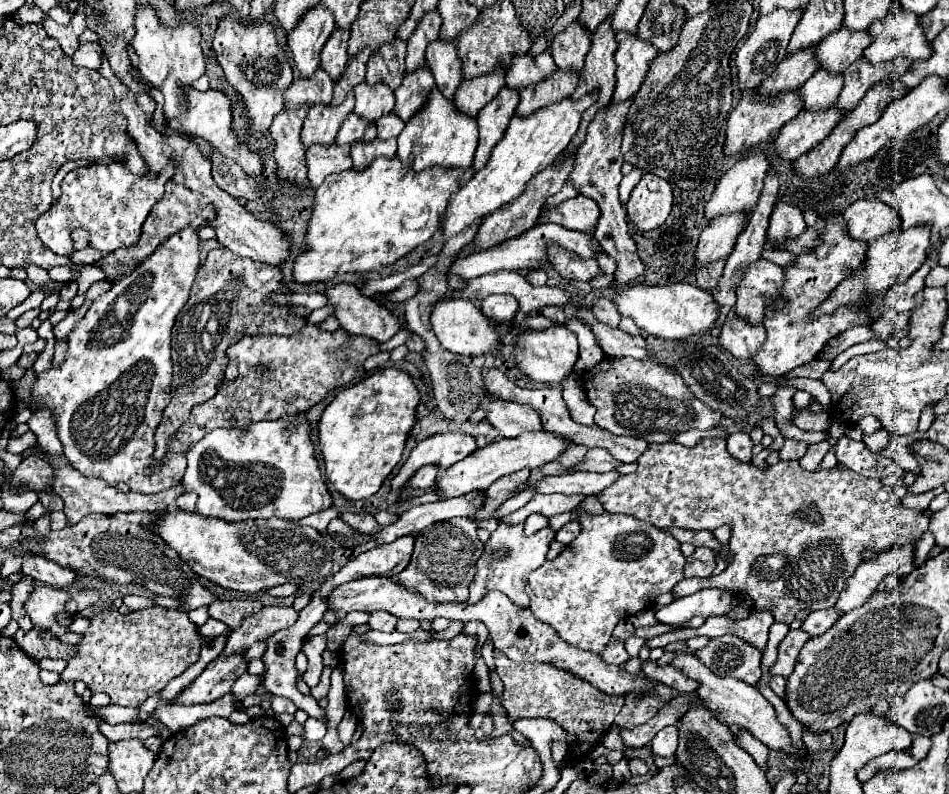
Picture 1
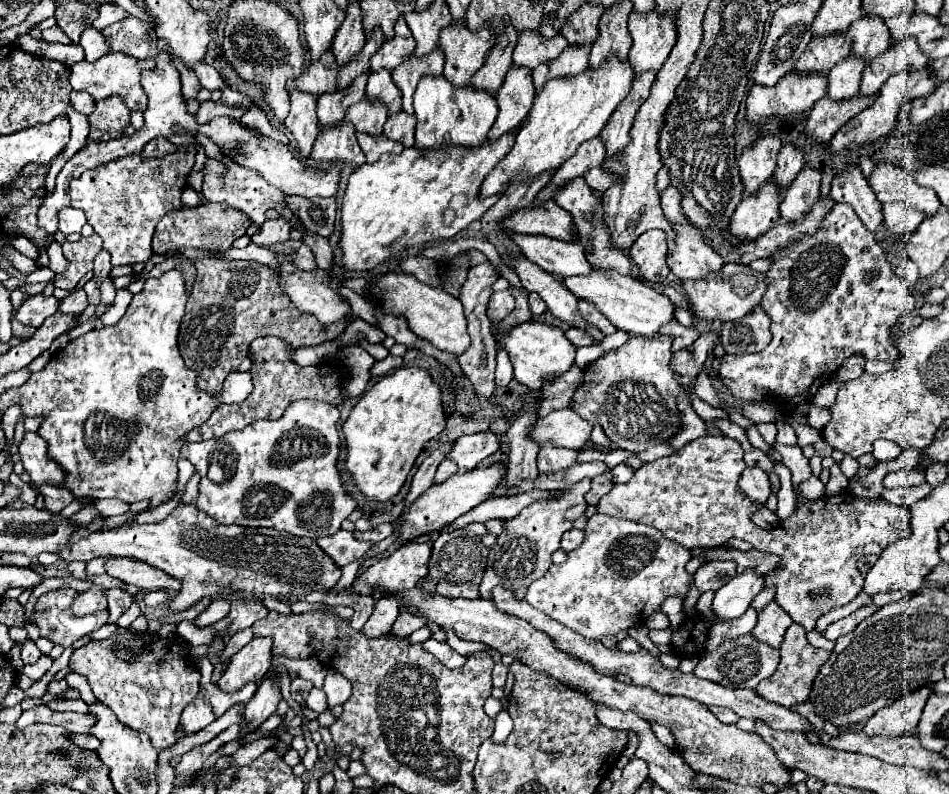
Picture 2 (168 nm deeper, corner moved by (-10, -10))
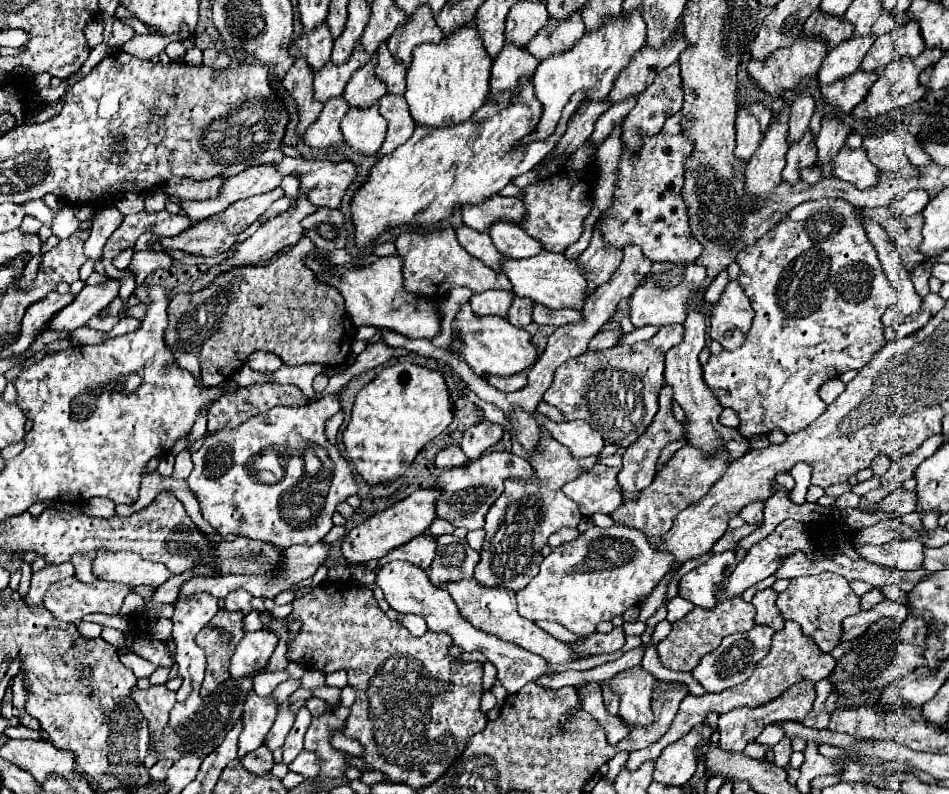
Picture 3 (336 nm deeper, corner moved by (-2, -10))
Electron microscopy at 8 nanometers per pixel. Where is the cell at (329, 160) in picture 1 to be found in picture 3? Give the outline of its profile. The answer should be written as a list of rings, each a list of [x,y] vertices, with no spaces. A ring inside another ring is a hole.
[[[335,97],[333,101],[327,101],[319,119],[307,127],[303,135],[303,143],[313,149],[331,149],[339,147],[343,143],[343,133],[339,129],[339,123],[347,115],[349,107],[345,105],[343,97]]]

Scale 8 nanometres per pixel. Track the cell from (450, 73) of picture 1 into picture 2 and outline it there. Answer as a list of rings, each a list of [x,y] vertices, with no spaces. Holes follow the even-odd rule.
[[[453,21],[441,31],[439,47],[445,53],[445,77],[457,85],[467,87],[471,75],[483,65],[485,53],[491,47],[491,29],[481,25],[477,31],[469,31],[465,21]]]

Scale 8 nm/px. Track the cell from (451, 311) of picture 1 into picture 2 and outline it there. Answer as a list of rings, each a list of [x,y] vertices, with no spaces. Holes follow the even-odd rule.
[[[383,273],[369,277],[365,285],[367,297],[381,307],[381,311],[387,315],[403,317],[407,319],[409,329],[421,337],[427,339],[431,345],[449,351],[449,353],[463,353],[469,347],[469,335],[467,335],[467,321],[463,315],[463,305],[459,299],[445,293],[441,287],[429,287],[427,283],[417,281],[411,273]]]

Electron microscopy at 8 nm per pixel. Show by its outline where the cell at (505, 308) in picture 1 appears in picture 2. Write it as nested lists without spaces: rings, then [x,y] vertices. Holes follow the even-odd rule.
[[[509,291],[493,293],[491,299],[489,299],[489,305],[487,305],[487,313],[489,313],[489,319],[493,323],[503,321],[513,309],[515,309],[515,299],[513,299],[513,295]]]

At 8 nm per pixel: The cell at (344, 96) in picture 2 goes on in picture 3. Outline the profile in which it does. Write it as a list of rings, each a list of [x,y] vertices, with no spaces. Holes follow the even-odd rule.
[[[357,45],[357,49],[353,51],[353,57],[345,65],[333,65],[329,61],[329,65],[321,69],[321,73],[315,73],[315,99],[319,103],[325,103],[327,99],[343,95],[343,89],[351,79],[351,75],[363,65],[367,65],[369,59],[371,57],[361,49],[361,45]]]

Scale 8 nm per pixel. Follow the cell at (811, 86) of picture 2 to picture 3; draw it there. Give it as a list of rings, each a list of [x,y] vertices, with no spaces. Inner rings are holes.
[[[801,37],[791,47],[777,49],[777,53],[771,53],[767,57],[767,61],[761,61],[761,63],[751,61],[747,67],[747,73],[763,93],[767,93],[771,97],[779,97],[785,91],[793,91],[793,89],[801,87],[803,81],[817,77],[825,55],[827,55],[827,49],[825,49],[825,45],[821,45],[821,41],[805,41],[805,37]]]

